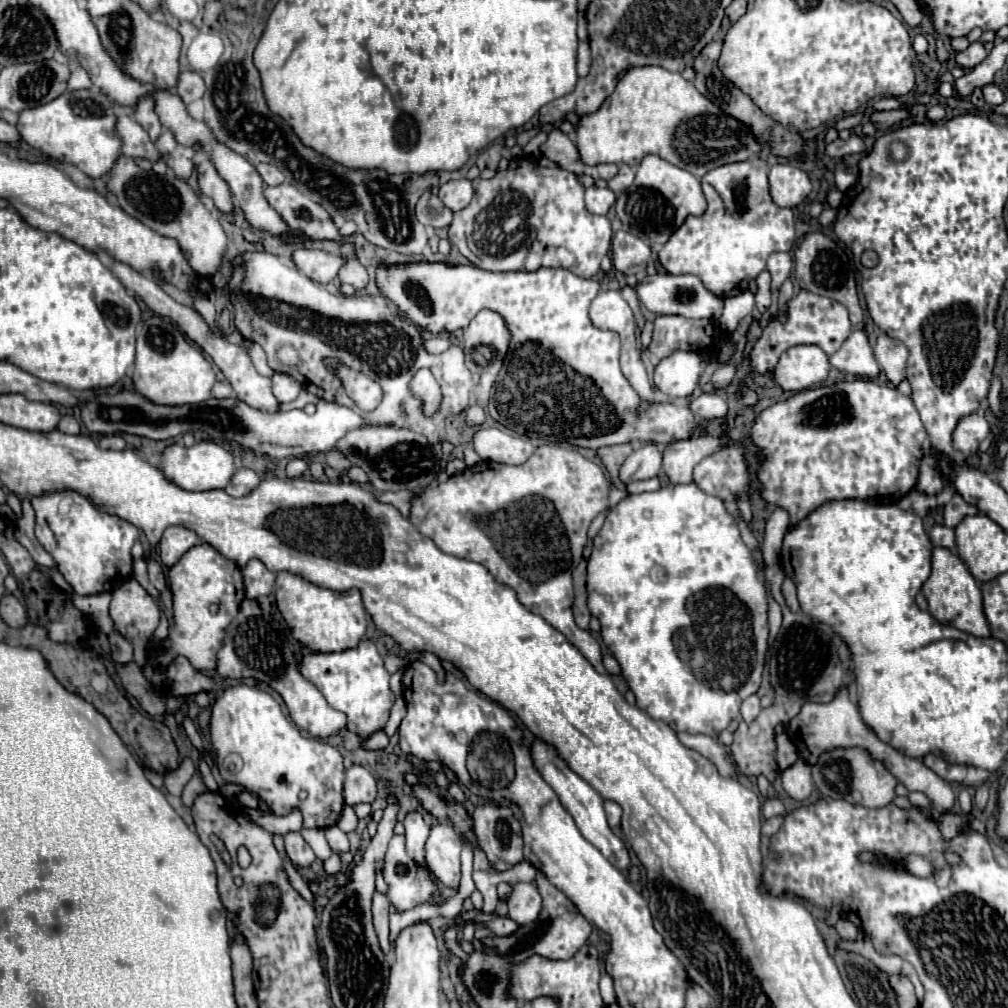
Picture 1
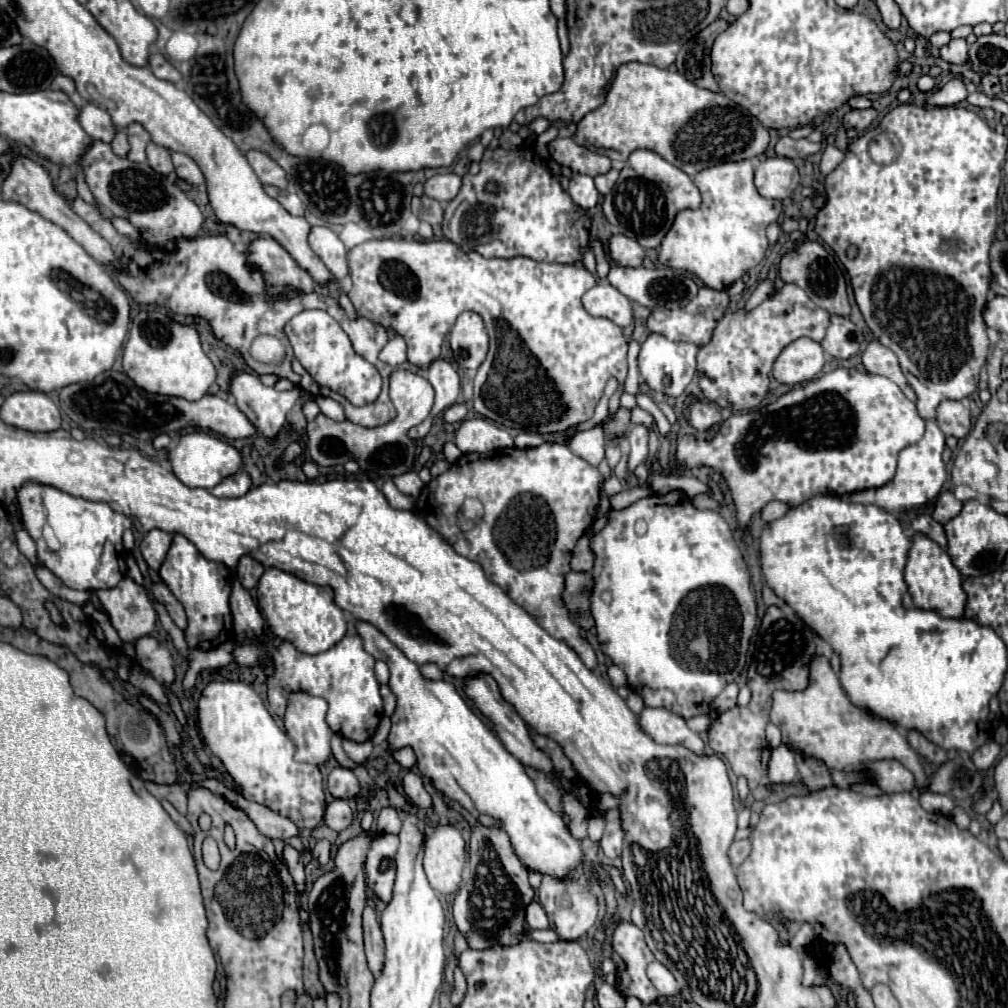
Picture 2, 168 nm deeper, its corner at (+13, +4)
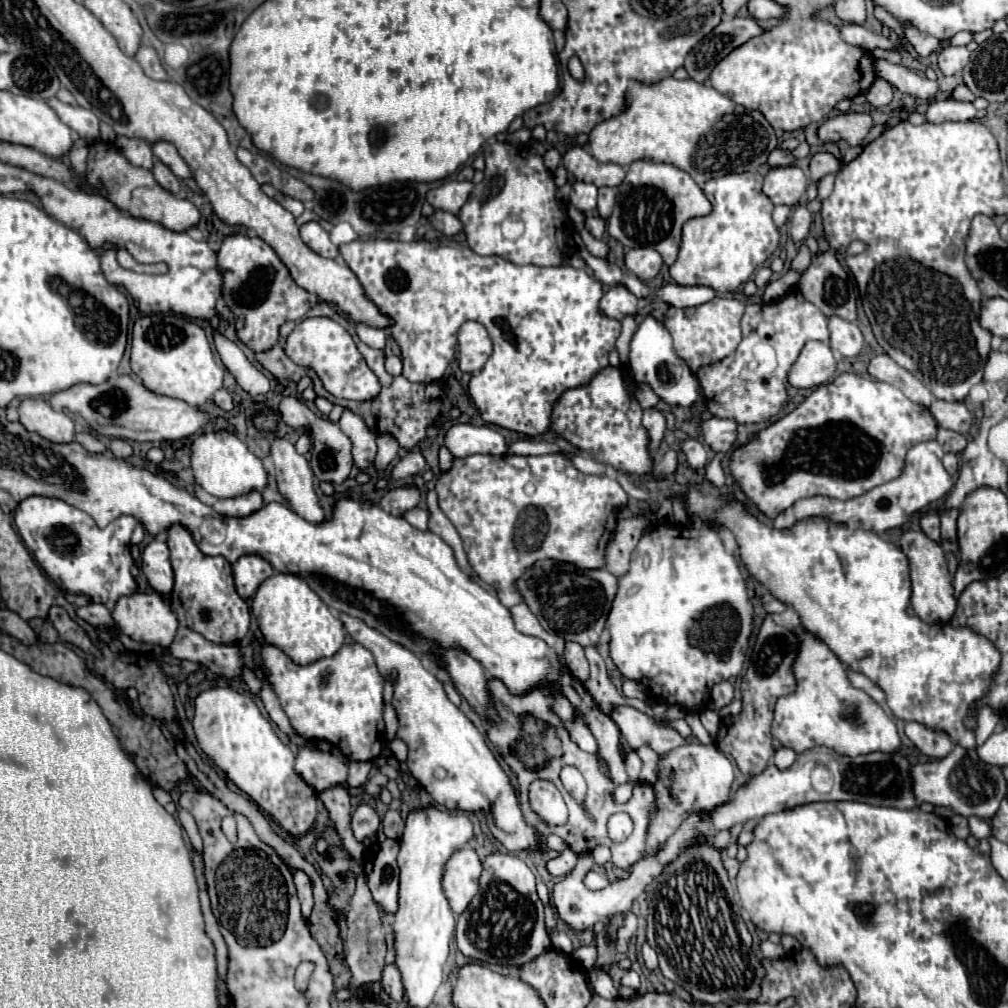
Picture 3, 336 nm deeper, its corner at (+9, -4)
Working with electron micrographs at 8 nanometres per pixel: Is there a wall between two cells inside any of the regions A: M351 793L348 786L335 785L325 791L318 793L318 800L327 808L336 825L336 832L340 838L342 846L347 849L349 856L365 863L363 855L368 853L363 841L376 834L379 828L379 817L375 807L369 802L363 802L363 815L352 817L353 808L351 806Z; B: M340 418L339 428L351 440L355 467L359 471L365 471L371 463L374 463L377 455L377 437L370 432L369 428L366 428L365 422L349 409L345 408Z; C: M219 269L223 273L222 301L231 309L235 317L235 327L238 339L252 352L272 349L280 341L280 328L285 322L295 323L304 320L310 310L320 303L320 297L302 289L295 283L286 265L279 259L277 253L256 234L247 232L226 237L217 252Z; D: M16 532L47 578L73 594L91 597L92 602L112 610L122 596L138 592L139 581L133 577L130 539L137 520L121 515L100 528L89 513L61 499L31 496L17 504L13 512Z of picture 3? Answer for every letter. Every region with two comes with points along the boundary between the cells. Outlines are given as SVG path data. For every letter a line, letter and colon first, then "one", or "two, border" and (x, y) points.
A: two, border (352, 817), (349, 820), (350, 829), (352, 834), (362, 842)
B: one
C: one
D: one

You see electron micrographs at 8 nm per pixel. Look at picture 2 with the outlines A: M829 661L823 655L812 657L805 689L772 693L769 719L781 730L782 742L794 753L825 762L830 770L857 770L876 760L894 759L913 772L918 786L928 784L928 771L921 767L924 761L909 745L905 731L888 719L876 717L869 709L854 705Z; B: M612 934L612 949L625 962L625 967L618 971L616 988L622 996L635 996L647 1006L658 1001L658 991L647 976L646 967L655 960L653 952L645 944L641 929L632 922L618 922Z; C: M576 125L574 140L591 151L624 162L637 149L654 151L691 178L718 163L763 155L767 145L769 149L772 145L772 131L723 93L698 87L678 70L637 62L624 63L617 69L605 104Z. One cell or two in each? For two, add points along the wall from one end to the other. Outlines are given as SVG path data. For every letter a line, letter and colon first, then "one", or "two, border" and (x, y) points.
A: one
B: one
C: one

